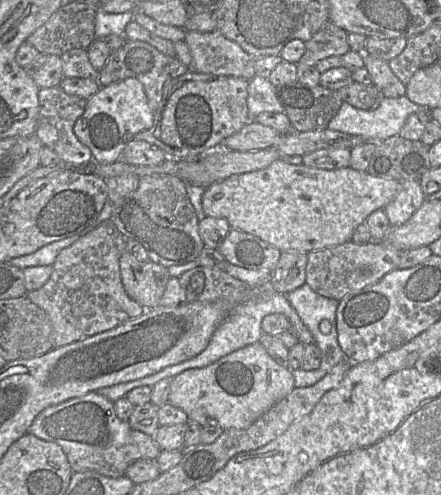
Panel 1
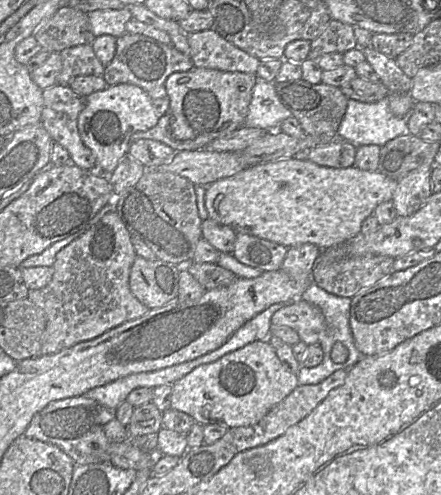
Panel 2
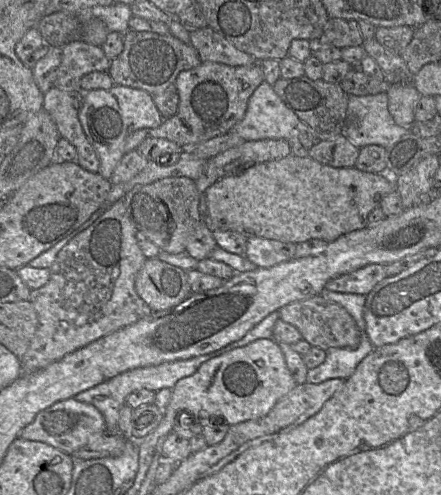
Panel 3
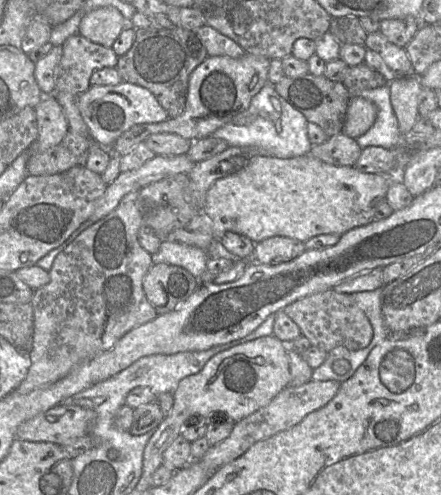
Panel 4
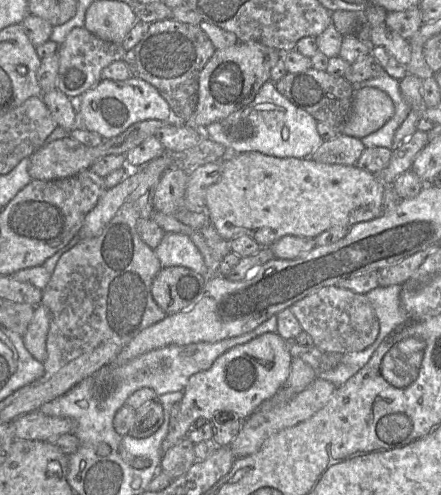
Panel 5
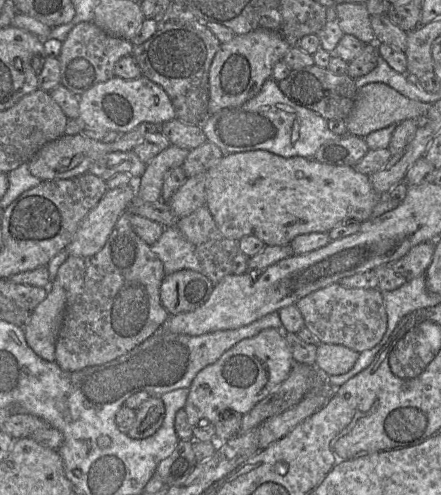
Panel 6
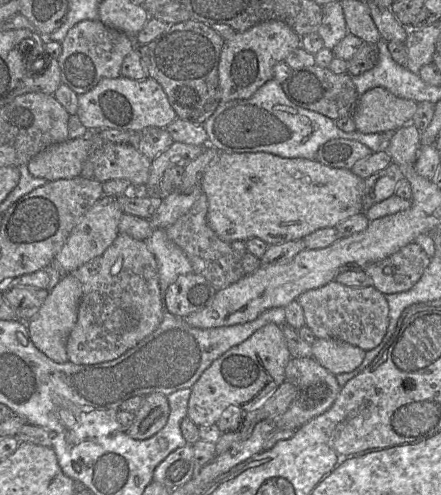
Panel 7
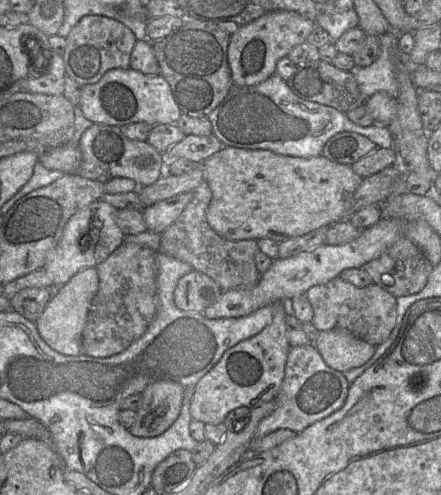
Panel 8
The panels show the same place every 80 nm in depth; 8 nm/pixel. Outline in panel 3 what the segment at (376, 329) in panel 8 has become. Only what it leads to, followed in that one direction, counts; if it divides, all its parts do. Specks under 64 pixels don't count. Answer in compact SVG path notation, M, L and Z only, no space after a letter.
M320 294L311 298L296 301L283 306L279 310L279 319L295 326L302 335L302 339L326 351L331 347L356 349L361 340L355 320L341 305L323 298Z

